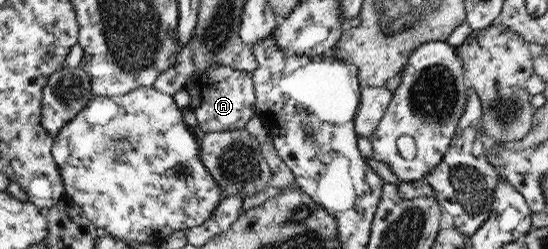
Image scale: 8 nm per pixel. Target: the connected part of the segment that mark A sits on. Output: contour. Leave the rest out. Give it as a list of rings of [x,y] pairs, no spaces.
[[[228,66],[197,69],[186,80],[184,89],[190,96],[190,108],[195,113],[202,132],[223,133],[226,130],[239,130],[255,116],[256,89],[254,74]]]

